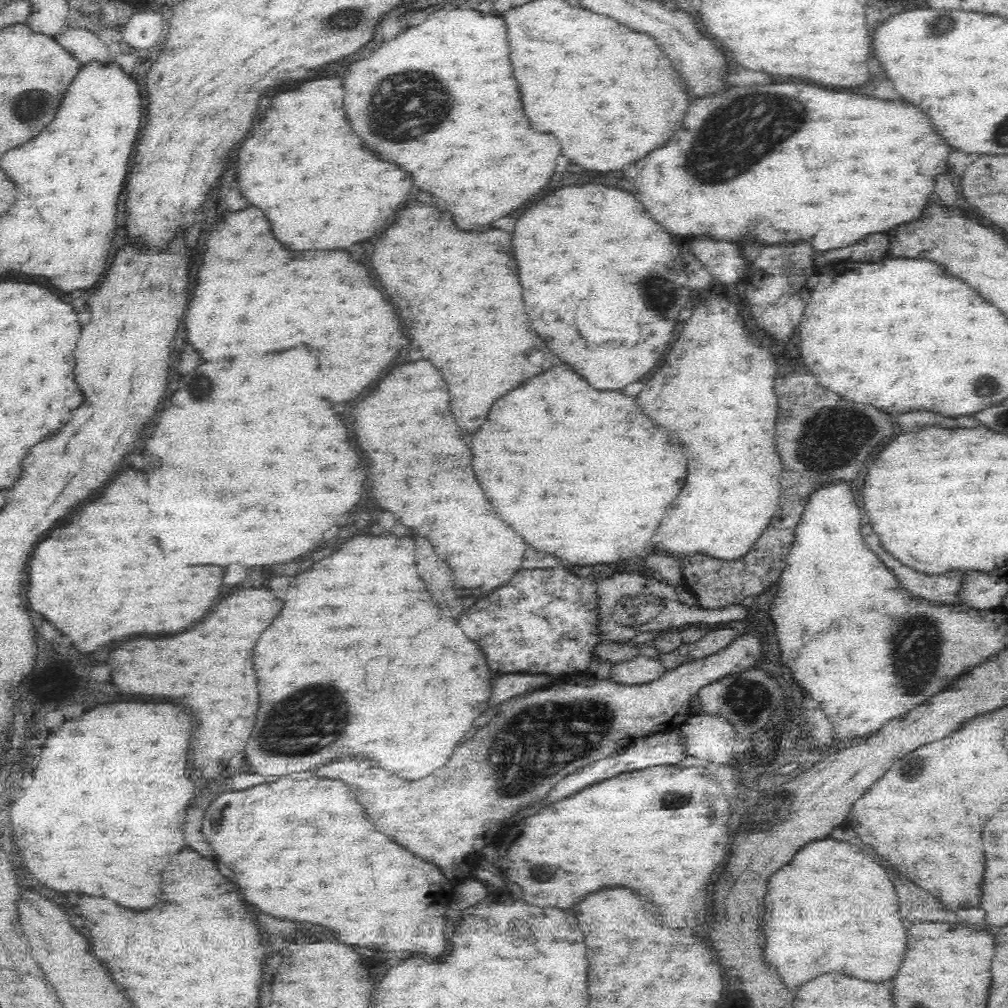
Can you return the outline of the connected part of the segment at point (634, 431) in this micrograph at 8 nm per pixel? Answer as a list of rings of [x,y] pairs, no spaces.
[[[558,364],[558,366],[550,368],[544,374],[530,378],[528,382],[524,382],[520,388],[512,390],[510,394],[498,398],[492,404],[492,408],[490,408],[488,420],[476,430],[476,434],[470,438],[468,446],[470,446],[470,452],[472,452],[474,476],[476,476],[478,484],[482,486],[482,490],[486,492],[486,498],[490,500],[490,504],[494,506],[494,510],[502,516],[502,520],[508,522],[514,528],[514,532],[518,532],[526,540],[526,544],[530,544],[532,548],[536,548],[540,552],[548,552],[548,554],[552,554],[552,556],[568,562],[570,566],[610,564],[610,562],[624,560],[628,556],[640,554],[646,548],[646,544],[650,542],[650,538],[656,532],[658,524],[662,522],[662,516],[666,514],[666,510],[670,508],[670,504],[674,502],[674,498],[678,496],[678,492],[682,490],[682,482],[686,480],[686,460],[678,452],[674,452],[674,456],[672,456],[672,450],[674,448],[670,448],[670,458],[668,460],[658,460],[658,458],[650,458],[648,460],[648,454],[652,450],[666,452],[664,448],[670,446],[666,442],[672,440],[672,438],[668,438],[664,434],[662,438],[658,438],[658,442],[652,442],[652,432],[656,432],[656,428],[658,426],[648,416],[644,416],[638,410],[634,398],[624,396],[620,390],[614,390],[614,392],[594,390],[568,364]]]

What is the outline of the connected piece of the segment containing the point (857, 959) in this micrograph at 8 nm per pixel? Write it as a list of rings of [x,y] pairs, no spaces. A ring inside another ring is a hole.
[[[832,838],[806,844],[794,860],[774,872],[768,882],[766,912],[766,962],[776,966],[786,986],[800,986],[826,972],[844,972],[862,980],[890,980],[902,964],[906,950],[906,930],[898,912],[894,886],[882,866],[872,862],[858,846]]]

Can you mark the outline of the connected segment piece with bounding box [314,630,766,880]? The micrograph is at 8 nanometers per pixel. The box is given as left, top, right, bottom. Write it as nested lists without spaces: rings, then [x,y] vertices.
[[[750,630],[742,636],[736,636],[729,645],[718,649],[714,654],[700,660],[688,660],[676,668],[667,670],[658,680],[647,684],[620,685],[610,679],[596,680],[580,673],[577,674],[578,678],[570,676],[566,682],[556,682],[556,686],[548,690],[510,698],[502,704],[498,716],[486,728],[476,732],[468,742],[460,744],[454,750],[454,756],[448,760],[444,768],[420,782],[406,782],[401,777],[378,767],[365,769],[366,758],[358,760],[355,756],[351,759],[334,760],[314,770],[314,773],[318,778],[340,779],[346,782],[352,788],[358,803],[366,810],[372,824],[376,824],[380,832],[388,834],[390,840],[402,844],[418,858],[434,864],[438,870],[442,870],[444,878],[472,878],[476,856],[484,846],[488,846],[494,840],[496,832],[500,830],[506,818],[542,800],[568,774],[592,762],[622,752],[637,739],[683,724],[692,710],[690,699],[700,688],[730,673],[761,667],[760,662],[766,658],[762,646],[762,634]]]

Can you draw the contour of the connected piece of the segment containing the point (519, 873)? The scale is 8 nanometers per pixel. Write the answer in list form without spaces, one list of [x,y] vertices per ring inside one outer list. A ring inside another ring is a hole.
[[[652,766],[640,772],[624,773],[610,780],[602,780],[600,784],[592,784],[564,800],[548,804],[538,814],[526,818],[528,826],[532,826],[532,832],[558,832],[554,834],[558,838],[554,838],[554,842],[522,842],[520,832],[514,844],[510,844],[510,852],[500,852],[498,848],[498,864],[504,868],[504,874],[511,874],[511,883],[522,888],[524,900],[532,906],[564,910],[578,904],[586,894],[598,892],[606,886],[628,886],[632,890],[646,888],[646,896],[650,896],[650,902],[656,902],[660,904],[660,908],[670,910],[662,912],[664,922],[670,924],[670,928],[696,926],[702,916],[706,916],[704,900],[712,870],[724,860],[728,844],[728,820],[734,818],[735,822],[730,802],[734,800],[726,797],[720,782],[704,767]],[[559,869],[563,871],[559,871],[558,875],[563,877],[558,882],[554,874]],[[540,874],[550,882],[540,882]]]

